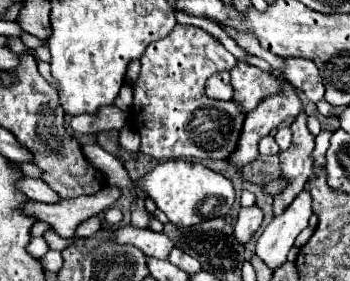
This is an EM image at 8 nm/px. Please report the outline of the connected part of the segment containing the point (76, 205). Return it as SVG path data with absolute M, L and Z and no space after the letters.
M106 185L94 195L86 197L76 197L76 199L62 199L60 203L48 205L48 203L38 203L30 201L26 205L26 213L34 215L40 221L46 221L52 225L52 229L60 237L74 237L74 229L78 223L90 219L92 215L98 215L112 207L112 203L120 197L120 189Z

